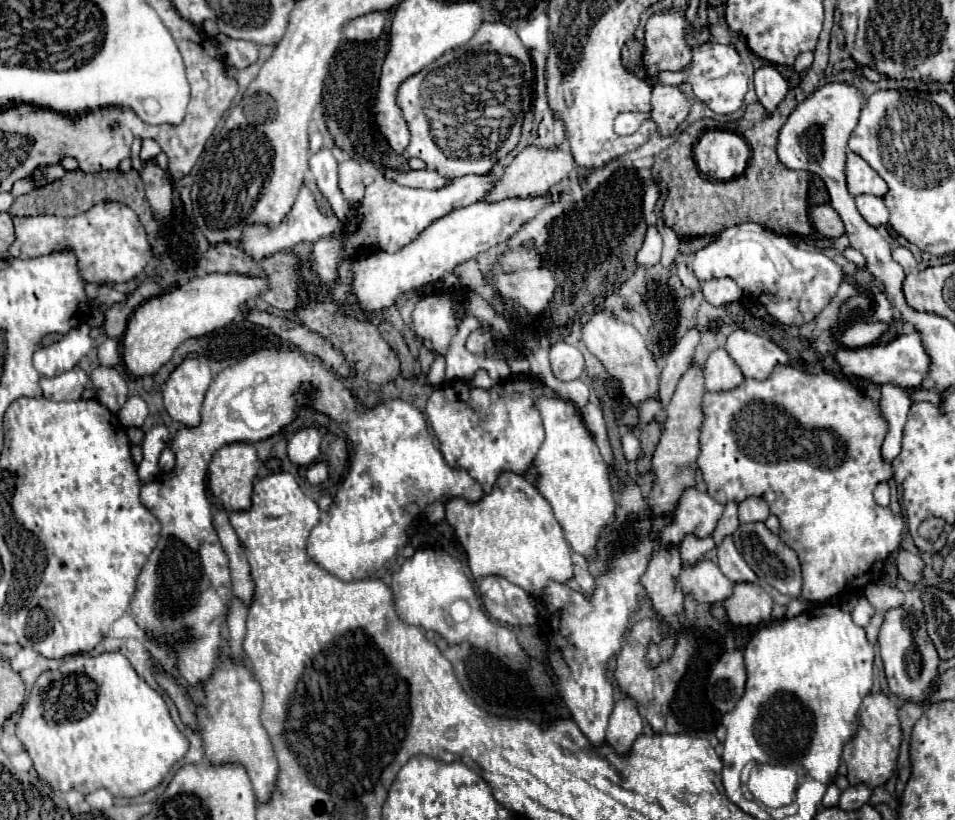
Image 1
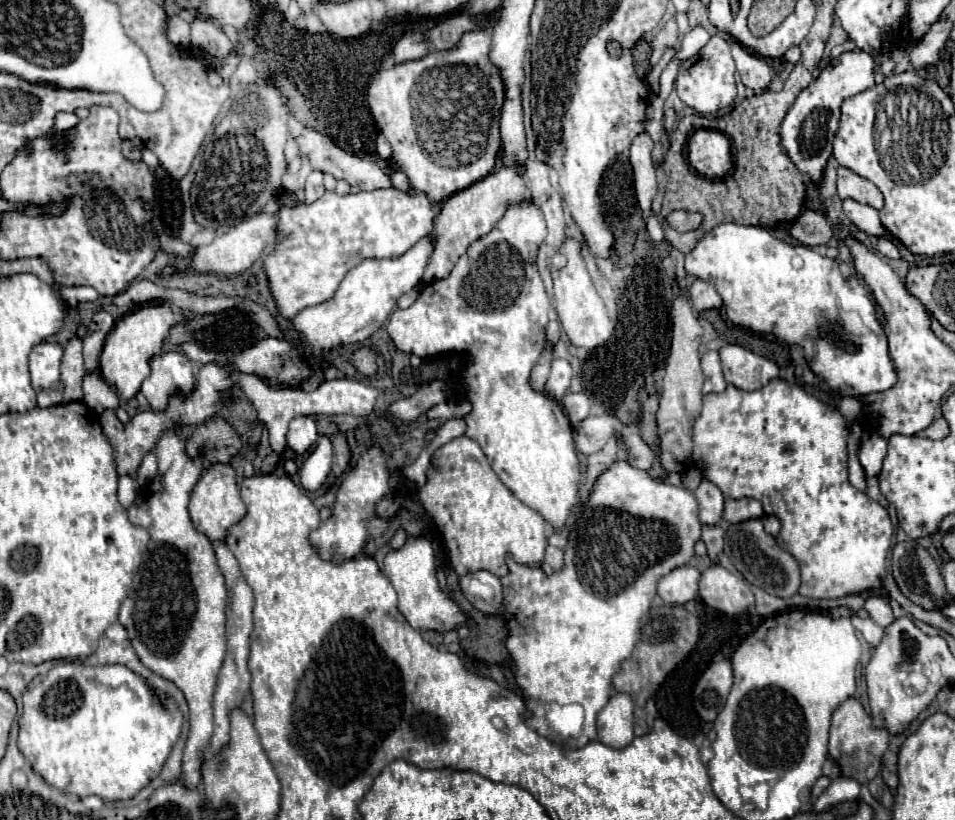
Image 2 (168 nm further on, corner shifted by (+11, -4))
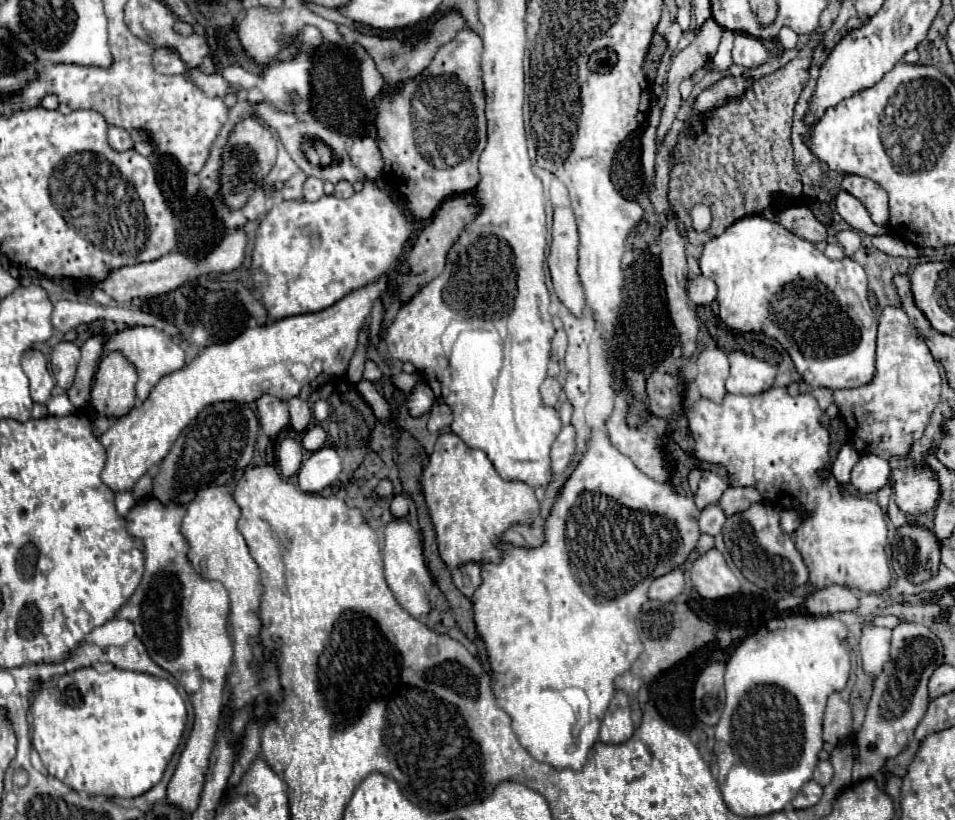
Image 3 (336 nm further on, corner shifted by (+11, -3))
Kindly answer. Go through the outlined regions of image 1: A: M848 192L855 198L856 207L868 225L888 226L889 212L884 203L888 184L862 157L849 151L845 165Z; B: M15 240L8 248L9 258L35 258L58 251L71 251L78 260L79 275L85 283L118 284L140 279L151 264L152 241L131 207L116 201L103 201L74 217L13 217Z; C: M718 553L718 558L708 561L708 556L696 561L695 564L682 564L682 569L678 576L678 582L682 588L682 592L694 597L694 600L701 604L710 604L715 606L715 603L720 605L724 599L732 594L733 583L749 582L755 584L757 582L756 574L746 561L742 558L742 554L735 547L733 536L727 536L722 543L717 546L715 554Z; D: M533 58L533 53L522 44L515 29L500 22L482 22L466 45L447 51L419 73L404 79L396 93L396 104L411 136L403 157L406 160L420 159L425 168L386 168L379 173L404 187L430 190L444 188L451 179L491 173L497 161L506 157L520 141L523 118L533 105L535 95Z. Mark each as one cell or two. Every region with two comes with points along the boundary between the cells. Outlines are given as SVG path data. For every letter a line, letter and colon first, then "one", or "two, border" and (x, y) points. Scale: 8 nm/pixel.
A: two, border (855, 198), (863, 193), (871, 193), (882, 198)
B: one
C: two, border (715, 560), (719, 570), (733, 582)
D: two, border (424, 168), (435, 170), (449, 179)

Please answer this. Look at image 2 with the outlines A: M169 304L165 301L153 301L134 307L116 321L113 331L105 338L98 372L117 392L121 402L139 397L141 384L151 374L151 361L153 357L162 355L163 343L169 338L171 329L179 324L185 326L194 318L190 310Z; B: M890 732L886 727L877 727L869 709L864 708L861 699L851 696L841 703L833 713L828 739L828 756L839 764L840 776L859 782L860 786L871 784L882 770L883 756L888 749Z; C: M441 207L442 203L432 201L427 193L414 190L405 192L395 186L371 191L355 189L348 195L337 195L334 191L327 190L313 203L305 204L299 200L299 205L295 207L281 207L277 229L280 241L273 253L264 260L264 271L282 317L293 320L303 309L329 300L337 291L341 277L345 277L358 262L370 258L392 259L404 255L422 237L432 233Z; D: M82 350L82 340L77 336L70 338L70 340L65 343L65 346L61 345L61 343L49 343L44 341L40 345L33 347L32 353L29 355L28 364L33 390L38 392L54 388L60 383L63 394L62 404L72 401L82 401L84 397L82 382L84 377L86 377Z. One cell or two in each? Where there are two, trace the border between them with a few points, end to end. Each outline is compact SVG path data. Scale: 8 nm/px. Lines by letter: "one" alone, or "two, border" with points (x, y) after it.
A: one
B: one
C: one
D: two, border (64, 346), (63, 354), (60, 358), (60, 382)

